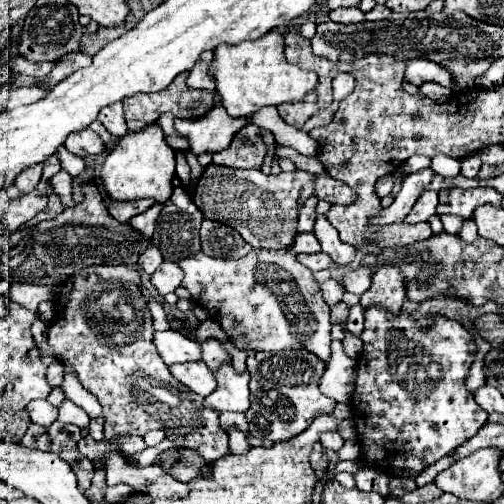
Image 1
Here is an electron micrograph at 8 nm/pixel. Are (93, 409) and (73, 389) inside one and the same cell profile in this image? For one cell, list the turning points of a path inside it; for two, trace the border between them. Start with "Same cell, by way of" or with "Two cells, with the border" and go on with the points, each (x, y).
Same cell, by way of (84, 399)

